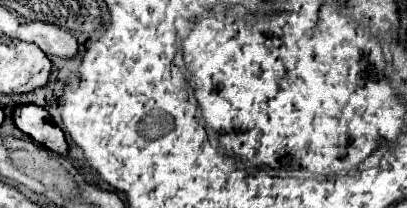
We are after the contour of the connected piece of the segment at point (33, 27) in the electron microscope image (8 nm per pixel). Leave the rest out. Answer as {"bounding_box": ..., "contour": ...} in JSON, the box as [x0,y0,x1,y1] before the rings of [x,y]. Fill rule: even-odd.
{"bounding_box":[18,22,78,58],"contour":[[[28,22],[18,28],[18,38],[22,42],[36,44],[48,56],[74,58],[78,54],[78,40],[72,32],[44,22]]]}

